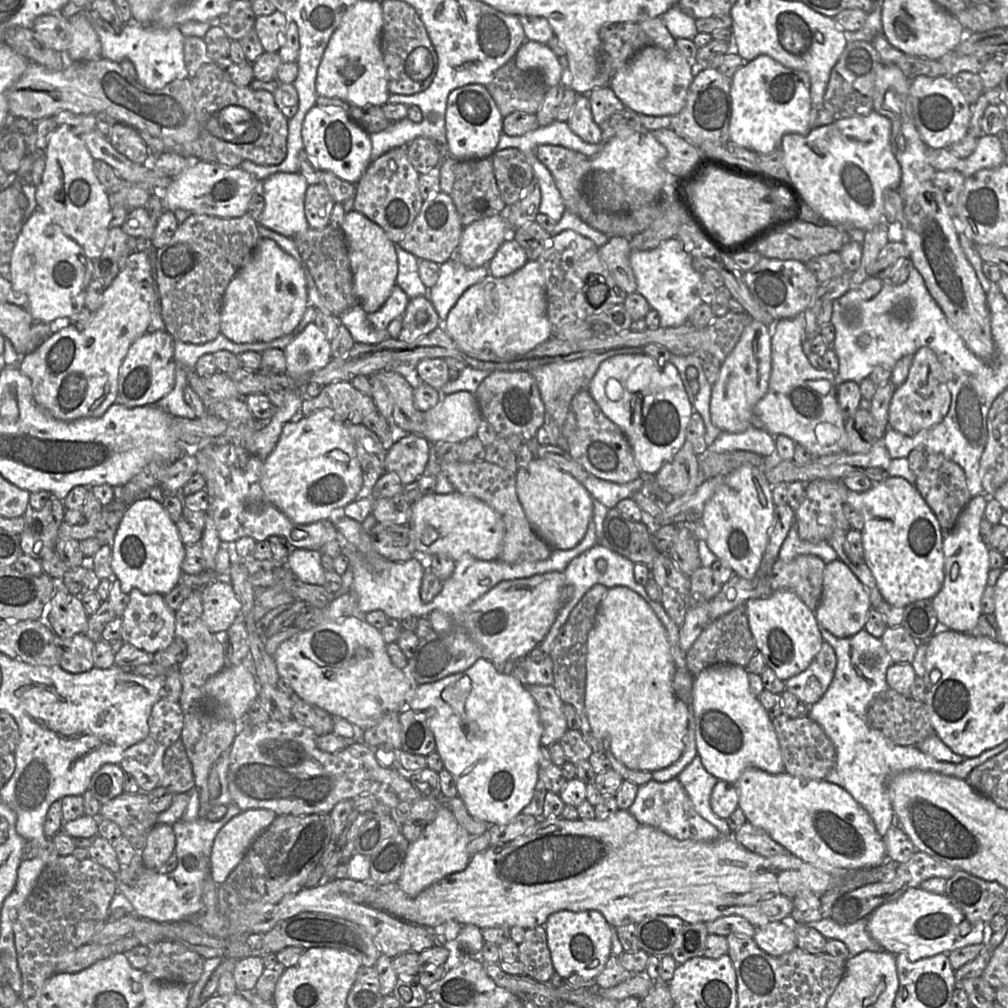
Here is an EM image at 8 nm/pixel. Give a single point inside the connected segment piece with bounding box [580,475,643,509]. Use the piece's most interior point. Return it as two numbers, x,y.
609,493

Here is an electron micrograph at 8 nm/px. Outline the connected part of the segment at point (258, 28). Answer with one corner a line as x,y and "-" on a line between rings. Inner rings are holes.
277,10
271,15
256,17
254,29
265,52
278,52
289,21
288,14

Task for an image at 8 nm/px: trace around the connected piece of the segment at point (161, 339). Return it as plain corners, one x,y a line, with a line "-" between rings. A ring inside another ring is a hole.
167,331
143,334
130,346
120,367
116,403
129,408
156,403
172,391
176,368
174,338

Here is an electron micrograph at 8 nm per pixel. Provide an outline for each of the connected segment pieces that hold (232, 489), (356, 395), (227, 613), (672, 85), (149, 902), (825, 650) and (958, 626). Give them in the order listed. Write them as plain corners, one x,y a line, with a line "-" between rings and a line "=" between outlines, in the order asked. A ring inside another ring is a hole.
208,444
195,451
197,472
205,481
205,490
209,495
213,518
221,541
236,542
244,536
257,542
268,537
283,536
294,547
304,550
320,550
329,541
336,541
340,548
349,542
334,526
331,520
298,524
292,522
264,495
260,478
263,460
251,454
247,449
235,444
=
337,381
324,385
318,396
304,399
300,408
303,417
323,408
330,408
335,412
333,420
345,425
360,424
367,415
377,411
372,397
355,389
349,381
=
213,581
203,589
203,620
212,633
229,629
242,605
229,581
=
648,46
614,73
609,86
628,109
639,115
676,116
686,105
693,78
691,65
676,47
664,50
=
229,750
224,751
216,761
222,793
222,805
227,807
227,813
219,821
213,822
199,818
199,794
196,787
190,790
190,800
180,821
172,825
176,837
175,855
177,867
169,873
158,873
146,869
135,886
118,882
117,892
109,905
109,914
116,908
123,908
127,914
154,922
176,922
191,919
204,910
202,892
206,879
210,876
210,855
214,839
218,832
234,817
235,803
228,789
=
827,642
806,670
784,682
785,690
796,695
809,706
818,702
831,684
836,669
836,654
=
980,494
972,497
960,514
954,528
945,532
943,539
944,582
941,590
932,598
933,608
936,612
939,625
942,628
961,633
968,633
975,628
980,616
982,615
981,599
987,586
988,574
991,568
988,556
990,548
981,538
980,522
985,517
984,512
989,497
992,496
-
953,564
956,564
959,570
956,580
952,580
950,575
951,566
953,566

